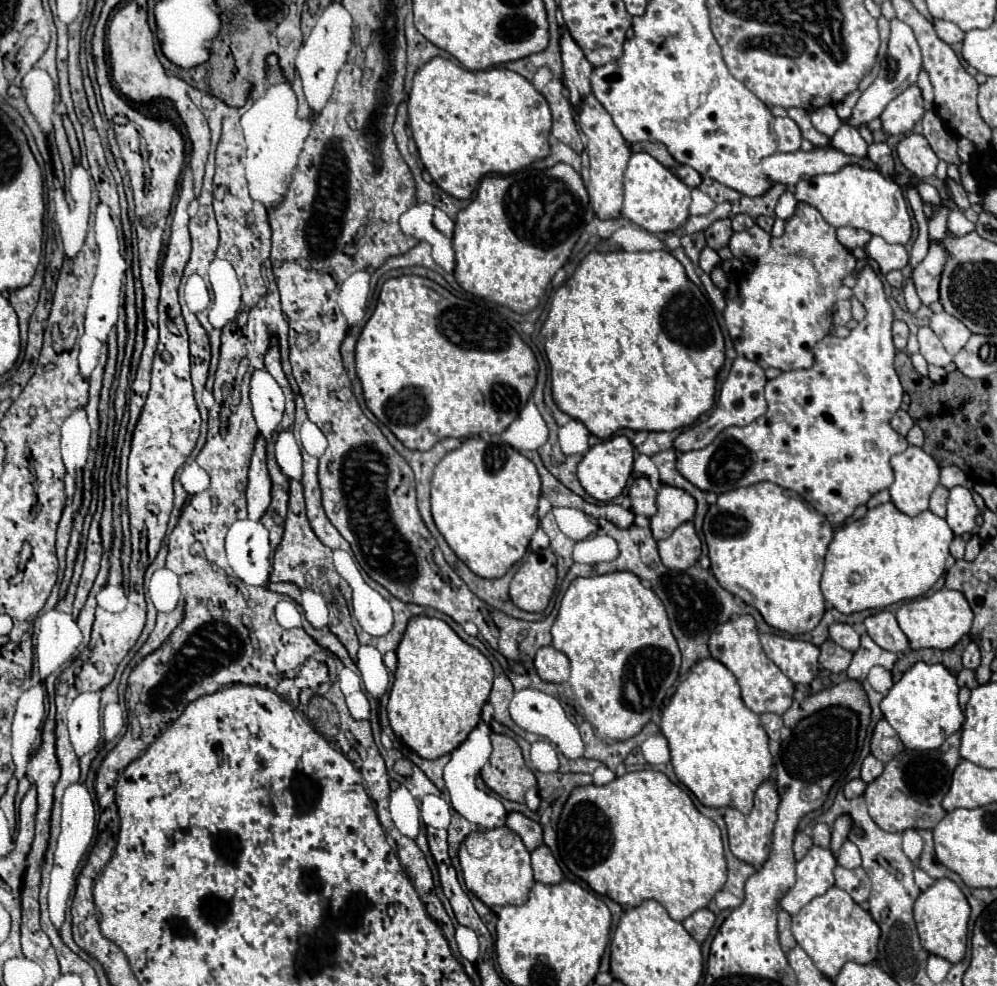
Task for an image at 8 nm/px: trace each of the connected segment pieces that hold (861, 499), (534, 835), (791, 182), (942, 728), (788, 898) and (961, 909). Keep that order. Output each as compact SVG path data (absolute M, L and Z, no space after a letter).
M867 264L859 274L855 274L857 284L853 288L853 296L865 306L867 316L857 328L851 330L847 338L825 336L821 342L813 346L815 366L809 370L783 372L779 378L773 378L765 386L765 400L769 410L751 422L749 426L725 428L713 444L683 452L677 458L677 470L703 492L723 494L735 488L751 486L763 480L769 480L781 488L793 490L803 496L815 510L819 510L833 526L843 524L859 504L867 504L867 500L893 484L893 468L889 464L893 454L903 452L909 444L903 436L899 436L891 428L891 416L899 410L903 400L903 388L899 376L893 368L895 344L891 336L893 312L885 298L883 282L877 272Z
M509 812L507 814L507 822L505 822L507 828L511 828L513 832L517 832L525 844L527 850L535 850L537 846L543 844L543 830L541 830L541 824L527 818L525 814L521 812Z
M833 146L813 148L811 152L797 150L791 154L777 152L771 158L763 160L763 174L769 176L773 182L781 182L785 186L795 186L799 180L817 176L817 174L833 174L841 170L841 166L859 164L871 170L877 166L869 158L853 158Z
M913 664L897 684L883 696L881 712L897 730L901 742L909 750L935 750L945 738L955 734L963 724L963 710L957 702L959 686L955 676L943 664Z
M813 846L807 856L797 862L797 882L781 898L781 908L789 914L797 914L813 898L821 896L835 884L833 868L837 866L835 856L829 848Z
M941 878L933 886L929 886L925 892L919 894L919 898L915 900L913 912L915 912L921 946L927 952L937 954L953 964L961 962L965 956L965 948L967 948L967 922L969 922L969 912L971 912L961 888L953 880Z

